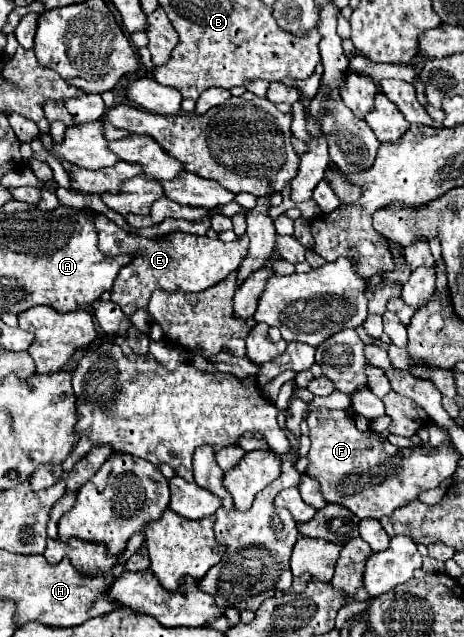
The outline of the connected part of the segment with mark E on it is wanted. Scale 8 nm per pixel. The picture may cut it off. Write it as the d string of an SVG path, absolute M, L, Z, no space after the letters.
M95 215L95 227L99 233L99 249L105 255L115 257L121 253L135 251L135 259L119 271L119 277L115 279L111 291L111 301L115 301L125 315L133 315L137 309L147 309L149 297L155 289L163 289L169 293L175 289L181 289L185 293L199 293L217 285L241 265L249 247L247 235L237 237L233 243L223 243L219 239L199 235L187 235L181 231L167 235L163 239L141 239L125 233L105 215Z

